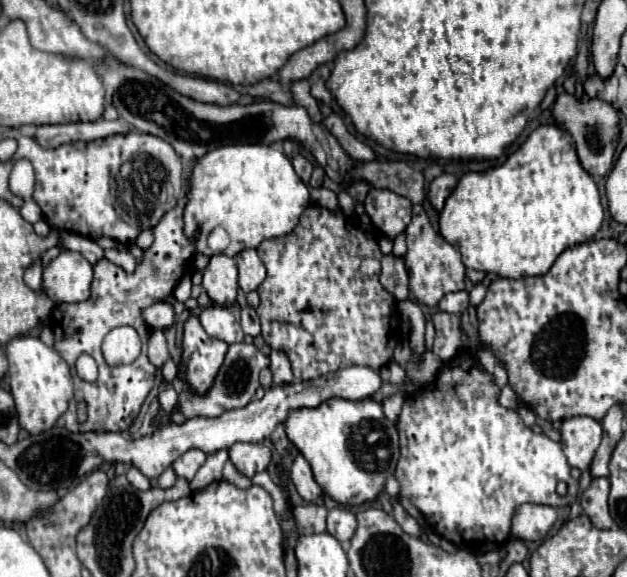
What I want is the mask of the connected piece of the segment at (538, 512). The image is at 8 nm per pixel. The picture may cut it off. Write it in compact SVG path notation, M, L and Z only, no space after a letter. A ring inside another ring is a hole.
M523 504L521 508L517 508L513 516L511 536L527 542L543 540L555 522L557 522L557 510L553 506Z

